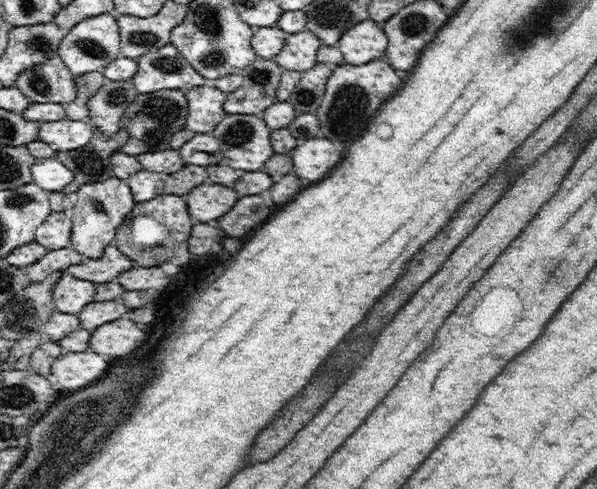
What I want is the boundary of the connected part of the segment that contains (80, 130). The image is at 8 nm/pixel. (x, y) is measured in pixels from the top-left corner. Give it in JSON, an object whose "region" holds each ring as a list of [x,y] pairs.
{"region":[[[70,120],[43,122],[38,139],[53,146],[57,151],[70,151],[88,145],[92,139],[94,126],[89,120]]]}

